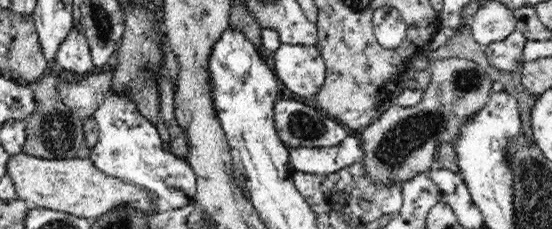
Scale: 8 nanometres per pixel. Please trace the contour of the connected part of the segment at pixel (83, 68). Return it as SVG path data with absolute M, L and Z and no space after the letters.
M72 28L60 45L55 58L65 71L86 77L93 69L91 51L85 35Z

